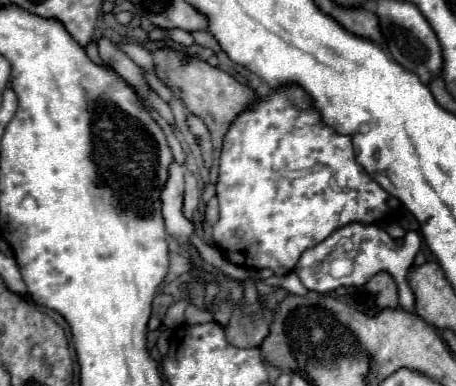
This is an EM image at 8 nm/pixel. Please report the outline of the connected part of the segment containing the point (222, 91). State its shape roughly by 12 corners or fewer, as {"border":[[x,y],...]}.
{"border":[[155,50],[157,78],[209,128],[213,156],[255,90],[199,58]]}

